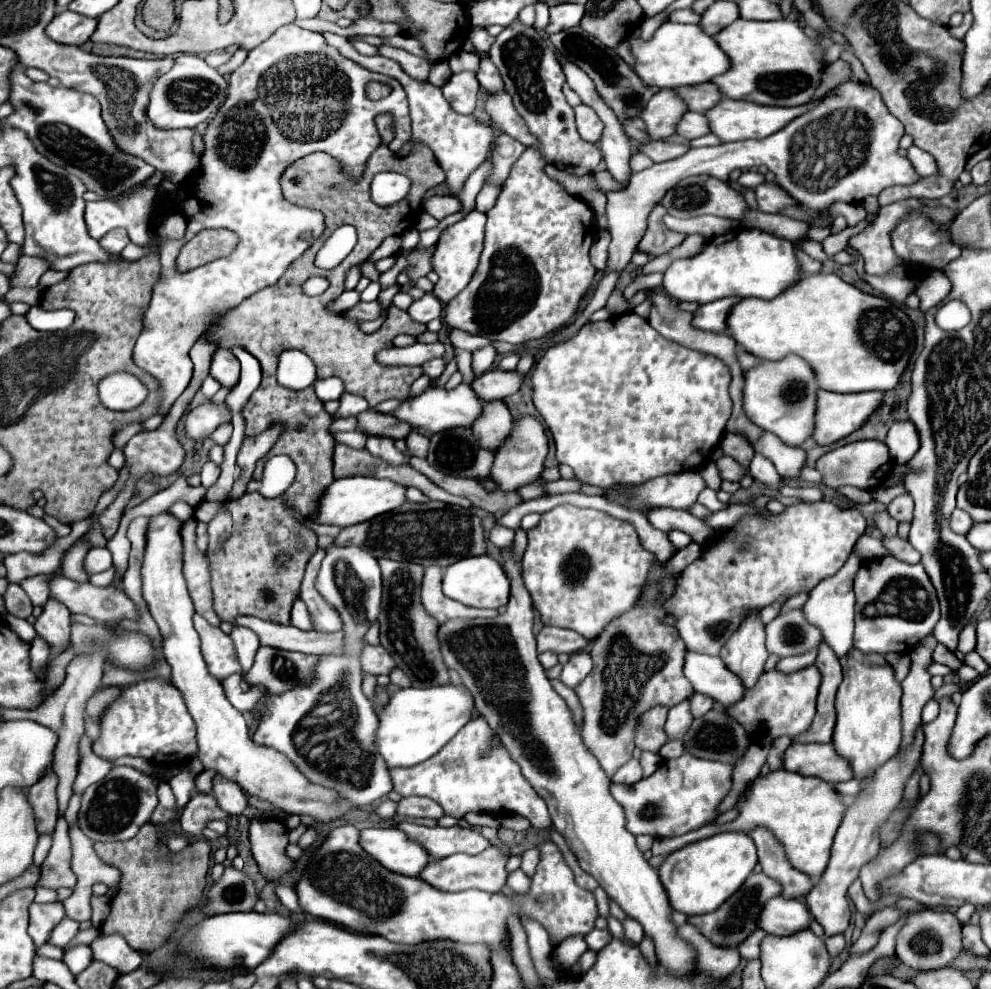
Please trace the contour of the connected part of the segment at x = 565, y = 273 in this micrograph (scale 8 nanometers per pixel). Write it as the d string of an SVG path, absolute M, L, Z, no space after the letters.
M531 147L525 149L513 165L495 207L487 213L485 249L481 253L479 267L467 289L447 303L445 319L449 327L487 337L489 341L519 345L561 329L577 313L579 301L585 297L597 273L589 261L589 247L597 233L595 215L583 199L569 195L559 183L551 181L543 173L543 165L545 161L541 161L537 151Z

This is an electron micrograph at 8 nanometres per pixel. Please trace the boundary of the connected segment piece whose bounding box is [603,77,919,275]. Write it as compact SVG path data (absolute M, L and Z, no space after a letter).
M851 77L827 91L817 107L805 111L801 117L795 117L789 125L765 139L689 149L673 161L657 163L641 173L635 173L623 191L607 193L607 229L613 241L609 245L603 275L609 275L611 271L623 273L641 237L645 235L647 217L653 207L677 181L685 177L705 173L727 181L729 173L735 169L767 167L775 173L775 183L779 187L811 209L823 209L835 201L861 203L867 195L879 195L885 187L909 185L919 179L907 157L899 157L897 153L901 135L903 125L887 111L879 91L869 83L861 83Z

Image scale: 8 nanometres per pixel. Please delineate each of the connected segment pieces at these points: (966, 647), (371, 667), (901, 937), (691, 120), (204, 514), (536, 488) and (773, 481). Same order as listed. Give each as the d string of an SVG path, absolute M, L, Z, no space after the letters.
M969 623L959 637L959 651L961 653L971 653L975 651L975 623Z
M361 641L359 661L361 669L373 675L389 675L397 667L393 657L381 645L369 645L367 641Z
M921 909L911 913L905 919L905 925L897 933L897 945L895 945L895 955L897 959L915 969L915 971L935 971L951 965L959 953L963 953L963 935L961 935L961 921L945 911L935 911L935 909Z
M687 111L681 121L677 123L677 129L675 129L681 137L685 139L695 139L695 137L701 137L701 135L707 135L709 133L709 125L707 125L707 117L703 113L691 113Z
M203 501L203 503L199 503L199 505L195 507L195 519L197 519L197 521L209 521L209 519L213 519L213 515L217 513L219 507L221 507L219 503Z
M537 479L535 483L525 485L525 487L517 489L517 493L519 493L525 501L529 501L529 499L533 499L533 497L541 497L541 495L545 495L545 493L543 493L543 489L541 489L541 483L543 483L543 479Z
M755 453L755 457L753 457L753 461L749 465L749 473L755 477L755 481L759 481L759 483L763 483L767 487L779 487L781 485L781 475L773 467L773 463L767 461L759 453Z

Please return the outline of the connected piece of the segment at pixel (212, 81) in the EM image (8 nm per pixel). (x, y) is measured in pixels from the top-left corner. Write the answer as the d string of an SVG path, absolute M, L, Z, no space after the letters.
M177 55L175 65L169 73L159 75L153 81L149 91L149 105L147 115L159 129L183 129L183 127L197 127L203 121L209 121L217 109L225 101L227 81L219 75L213 67L209 67L197 55Z

